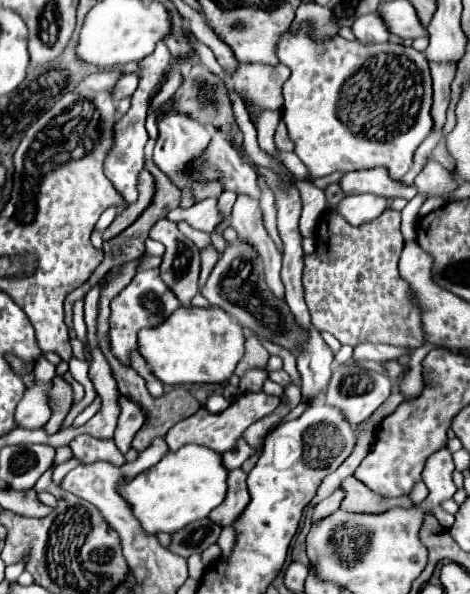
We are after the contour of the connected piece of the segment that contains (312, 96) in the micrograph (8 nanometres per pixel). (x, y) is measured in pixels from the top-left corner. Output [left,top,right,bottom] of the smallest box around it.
[277,24,433,180]

